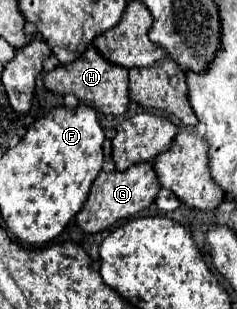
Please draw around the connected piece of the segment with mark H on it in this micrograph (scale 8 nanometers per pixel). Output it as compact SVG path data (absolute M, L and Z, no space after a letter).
M89 47L79 59L75 59L73 63L67 65L59 65L57 69L53 69L51 73L45 75L45 87L51 93L57 95L75 95L79 101L91 103L93 107L97 107L103 115L123 115L129 109L129 75L125 67L117 67L113 63L109 63L107 59L103 59L103 55L95 49Z

